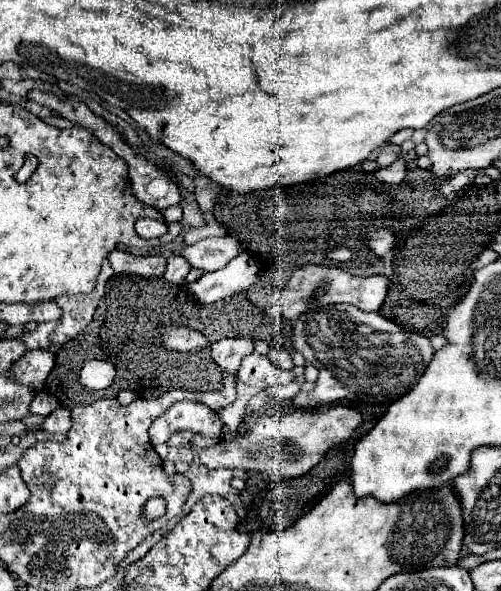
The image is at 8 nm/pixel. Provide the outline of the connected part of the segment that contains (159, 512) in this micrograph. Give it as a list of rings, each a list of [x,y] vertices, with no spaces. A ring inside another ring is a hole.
[[[160,497],[152,498],[147,501],[143,509],[143,517],[146,520],[153,520],[164,515],[166,502]]]

